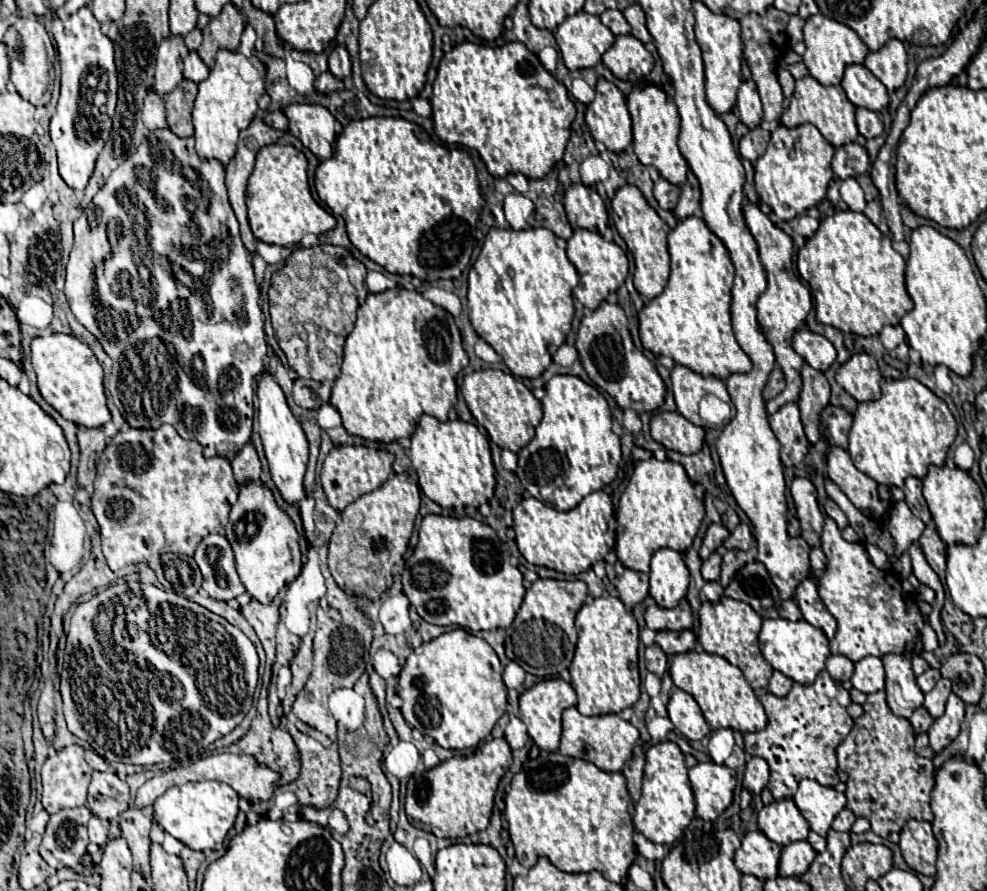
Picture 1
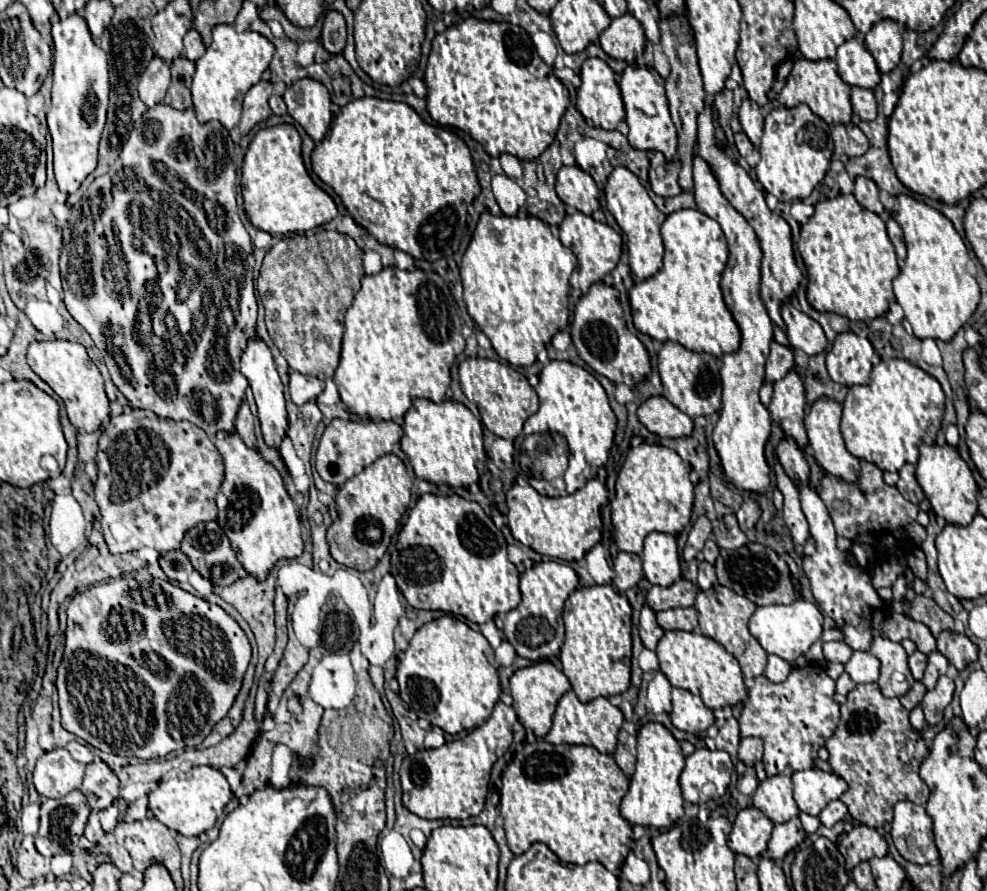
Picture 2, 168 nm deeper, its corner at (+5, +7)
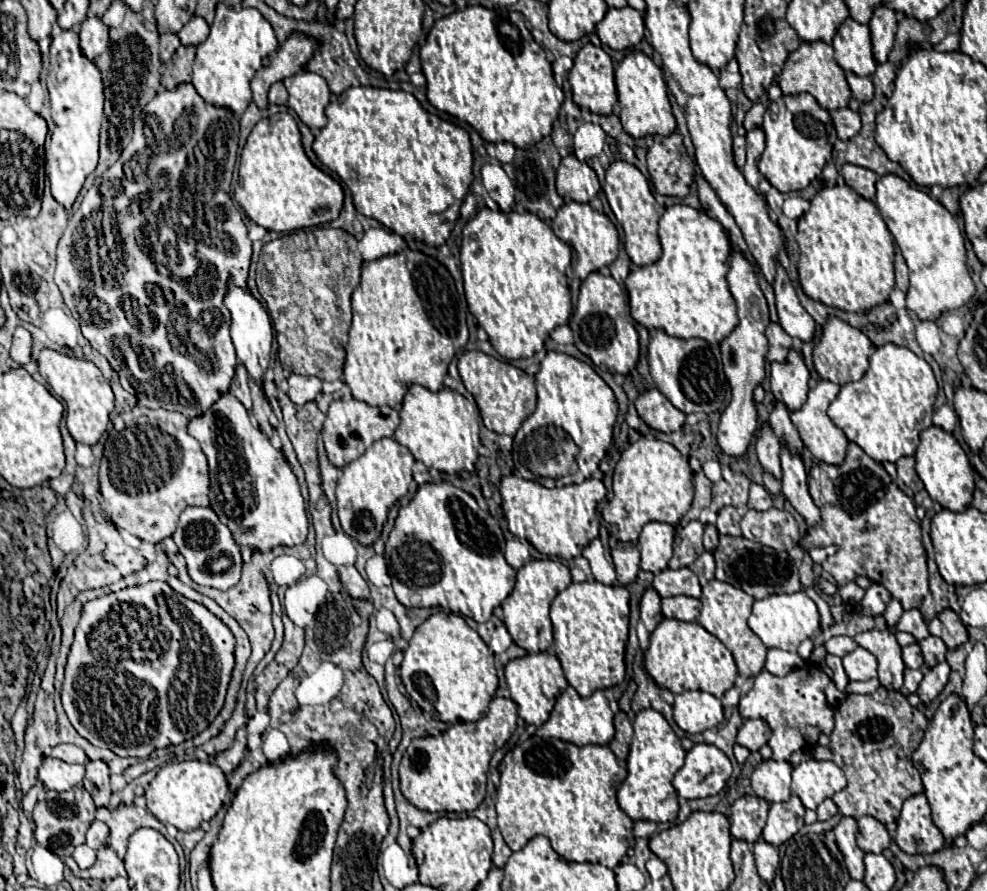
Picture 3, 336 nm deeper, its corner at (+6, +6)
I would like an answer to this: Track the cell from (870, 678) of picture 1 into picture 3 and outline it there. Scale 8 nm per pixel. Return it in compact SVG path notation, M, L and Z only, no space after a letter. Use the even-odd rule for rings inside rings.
M856 647L842 661L844 661L846 675L852 681L866 681L866 679L876 677L876 665L878 665L876 657L870 651L862 649L862 647Z

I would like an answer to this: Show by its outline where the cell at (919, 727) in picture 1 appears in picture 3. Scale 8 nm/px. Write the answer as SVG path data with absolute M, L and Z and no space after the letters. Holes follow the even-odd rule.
M906 669L906 671L904 671L904 685L902 685L900 693L902 693L904 697L908 697L910 693L916 693L922 677L924 677L924 675L922 675L920 669L916 669L916 671L914 671L914 669Z

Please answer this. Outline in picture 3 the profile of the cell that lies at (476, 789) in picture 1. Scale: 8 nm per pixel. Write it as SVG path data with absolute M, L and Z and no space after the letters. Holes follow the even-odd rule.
M496 697L490 711L478 723L454 723L438 737L412 739L400 763L400 789L414 807L432 813L470 813L486 795L486 773L492 755L516 729L518 707L512 699Z

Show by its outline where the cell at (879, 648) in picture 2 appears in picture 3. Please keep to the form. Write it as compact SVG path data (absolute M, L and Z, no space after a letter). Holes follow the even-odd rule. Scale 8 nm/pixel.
M864 631L856 633L854 641L868 649L878 659L878 681L888 691L900 691L904 681L904 661L896 637L890 631Z

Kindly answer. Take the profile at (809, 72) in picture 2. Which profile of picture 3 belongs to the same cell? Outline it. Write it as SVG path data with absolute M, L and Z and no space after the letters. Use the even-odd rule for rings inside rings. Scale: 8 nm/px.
M822 41L816 43L802 43L786 61L780 81L780 89L784 95L800 95L810 93L826 111L836 111L848 107L850 101L850 87L846 83L844 71L834 59L834 49Z

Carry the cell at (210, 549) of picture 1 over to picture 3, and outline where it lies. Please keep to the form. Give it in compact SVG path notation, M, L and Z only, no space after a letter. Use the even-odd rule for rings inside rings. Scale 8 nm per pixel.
M186 507L180 515L178 529L172 535L180 555L186 559L188 573L198 585L214 587L214 589L230 589L240 579L242 557L240 547L234 543L226 525L222 525L212 509L204 507Z

